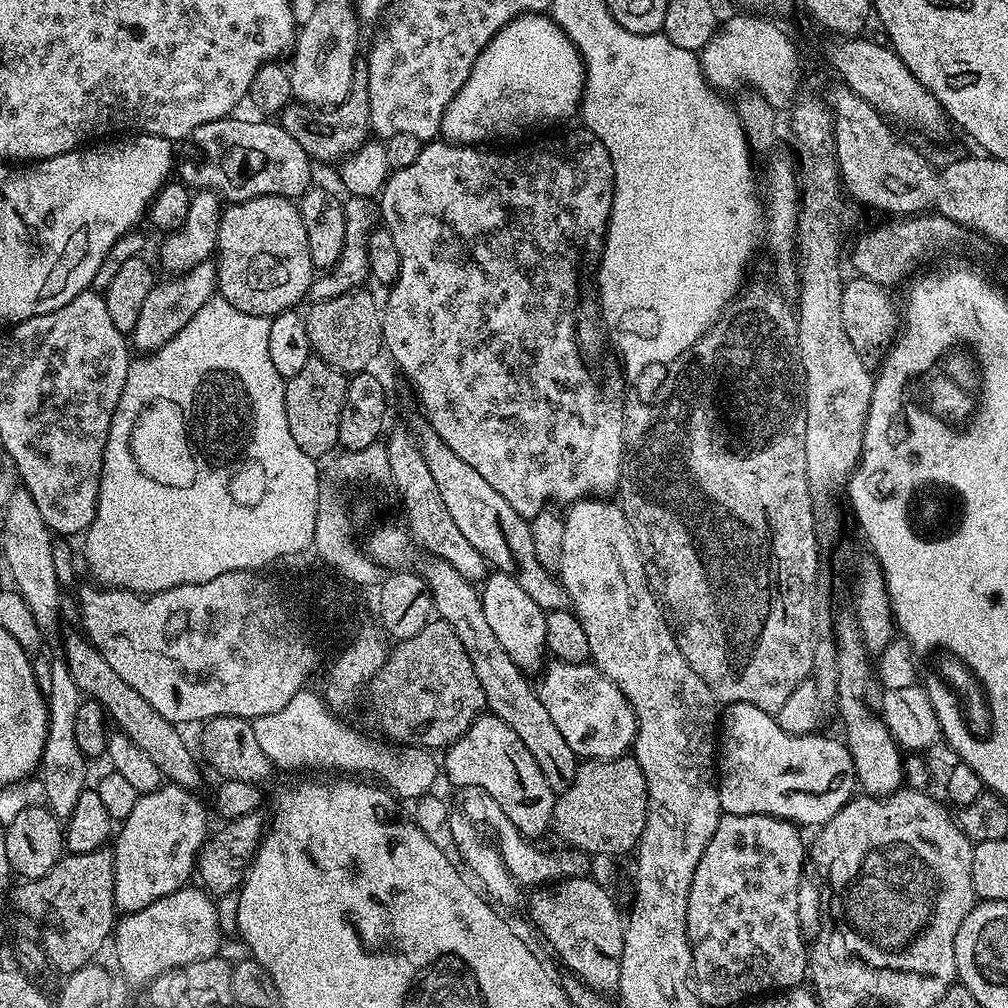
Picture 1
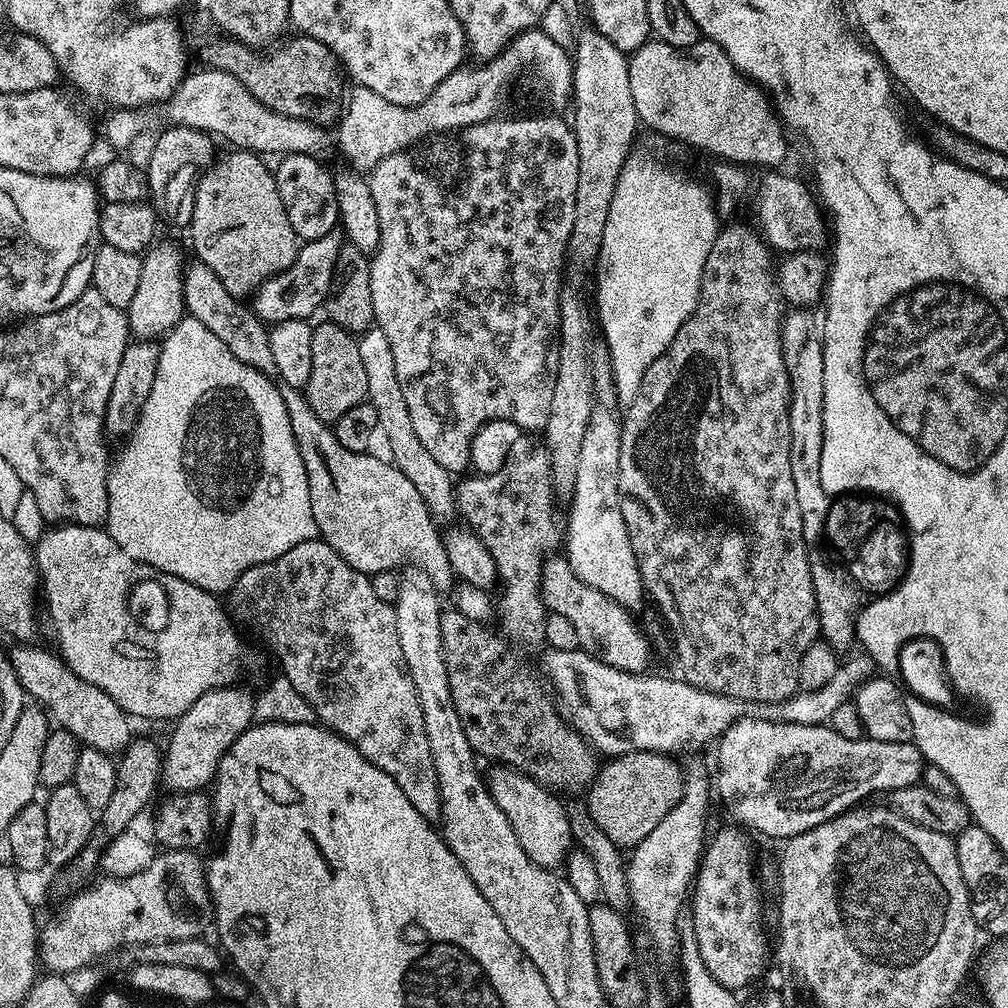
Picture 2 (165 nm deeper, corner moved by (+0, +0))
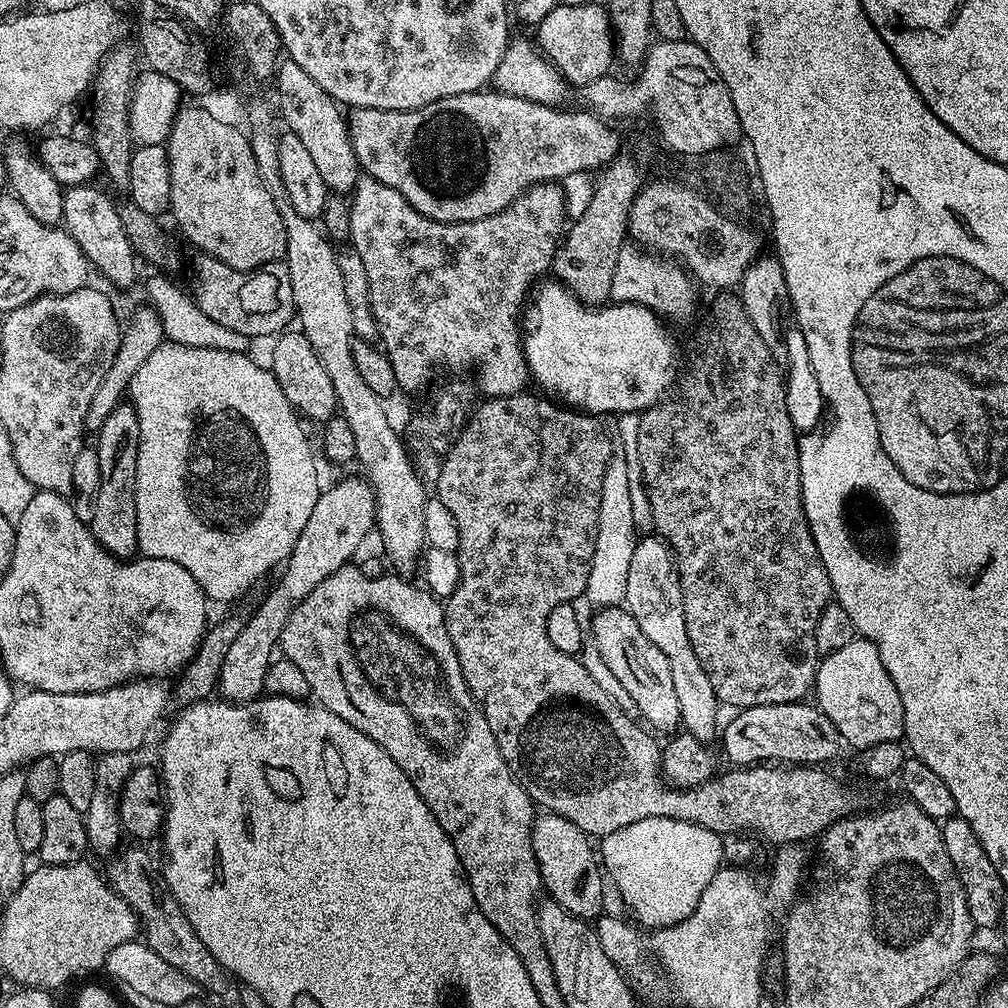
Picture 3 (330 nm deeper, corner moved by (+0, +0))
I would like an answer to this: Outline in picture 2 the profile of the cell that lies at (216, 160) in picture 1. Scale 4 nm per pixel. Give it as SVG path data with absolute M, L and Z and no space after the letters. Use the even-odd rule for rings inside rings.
M168 126L164 133L152 144L152 153L148 156L146 171L148 173L148 200L156 212L156 219L161 225L173 224L176 228L187 229L194 214L194 194L196 182L215 163L217 154L214 148L215 139L206 132L194 128Z

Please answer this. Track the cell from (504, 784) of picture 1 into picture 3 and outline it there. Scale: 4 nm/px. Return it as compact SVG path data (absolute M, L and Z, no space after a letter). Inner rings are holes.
M545 811L532 822L532 845L543 891L548 892L547 895L558 902L562 910L570 910L570 914L583 920L595 921L605 911L606 876L602 871L597 849L589 836L578 830L574 822L566 822L566 818Z

